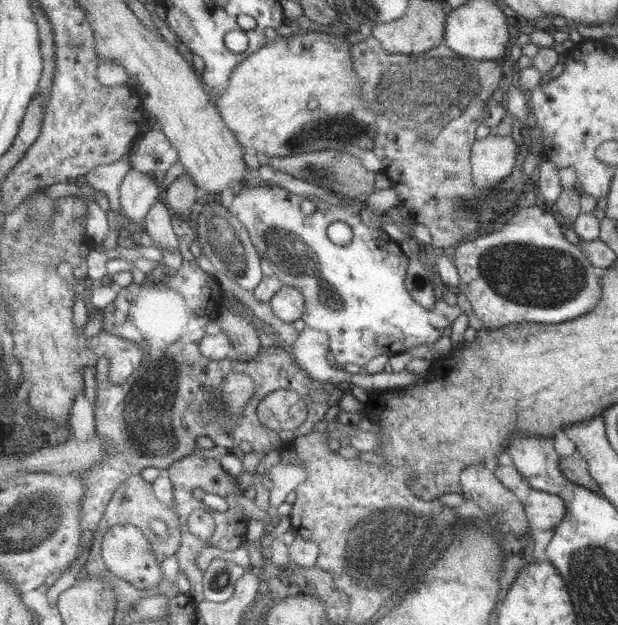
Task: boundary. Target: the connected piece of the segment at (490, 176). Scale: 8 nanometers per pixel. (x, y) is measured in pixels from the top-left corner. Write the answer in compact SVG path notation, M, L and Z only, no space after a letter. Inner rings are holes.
M487 134L480 140L475 140L469 153L469 163L471 164L471 175L476 189L492 189L501 178L508 176L512 167L516 164L516 144L510 135L500 136Z

